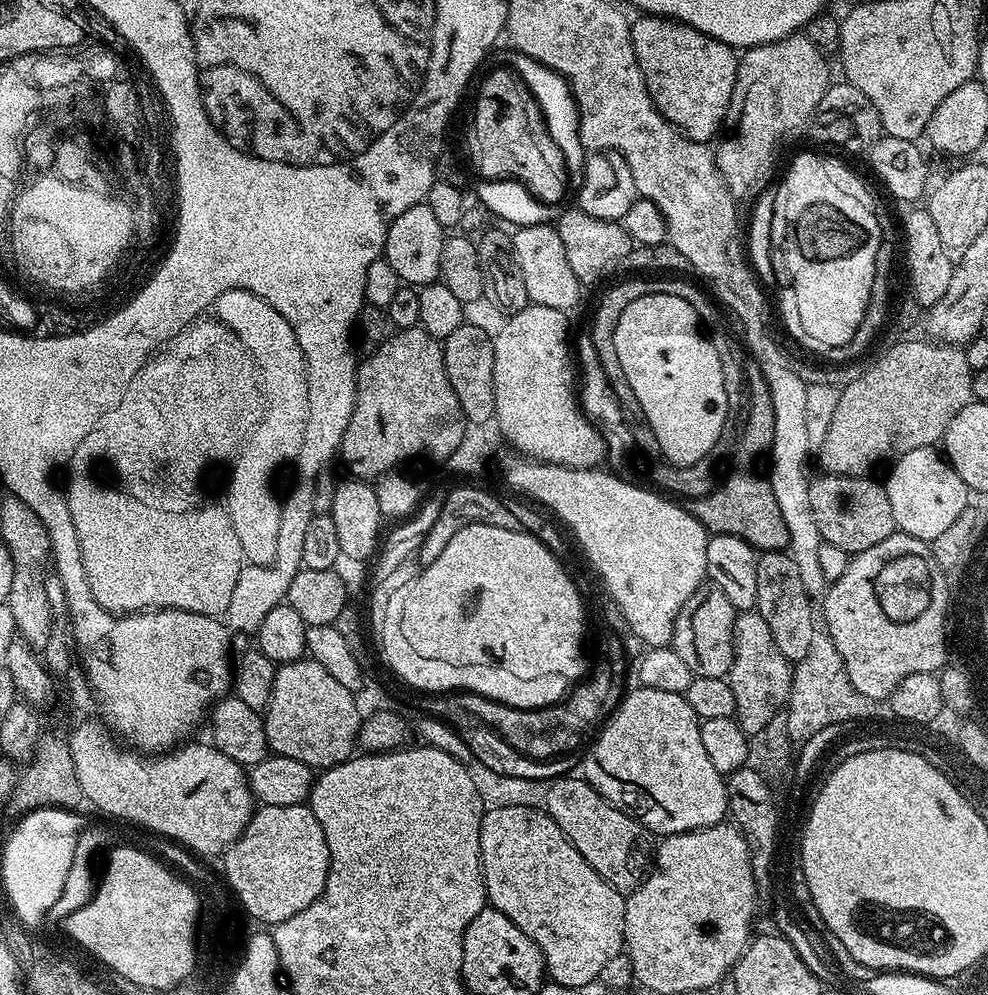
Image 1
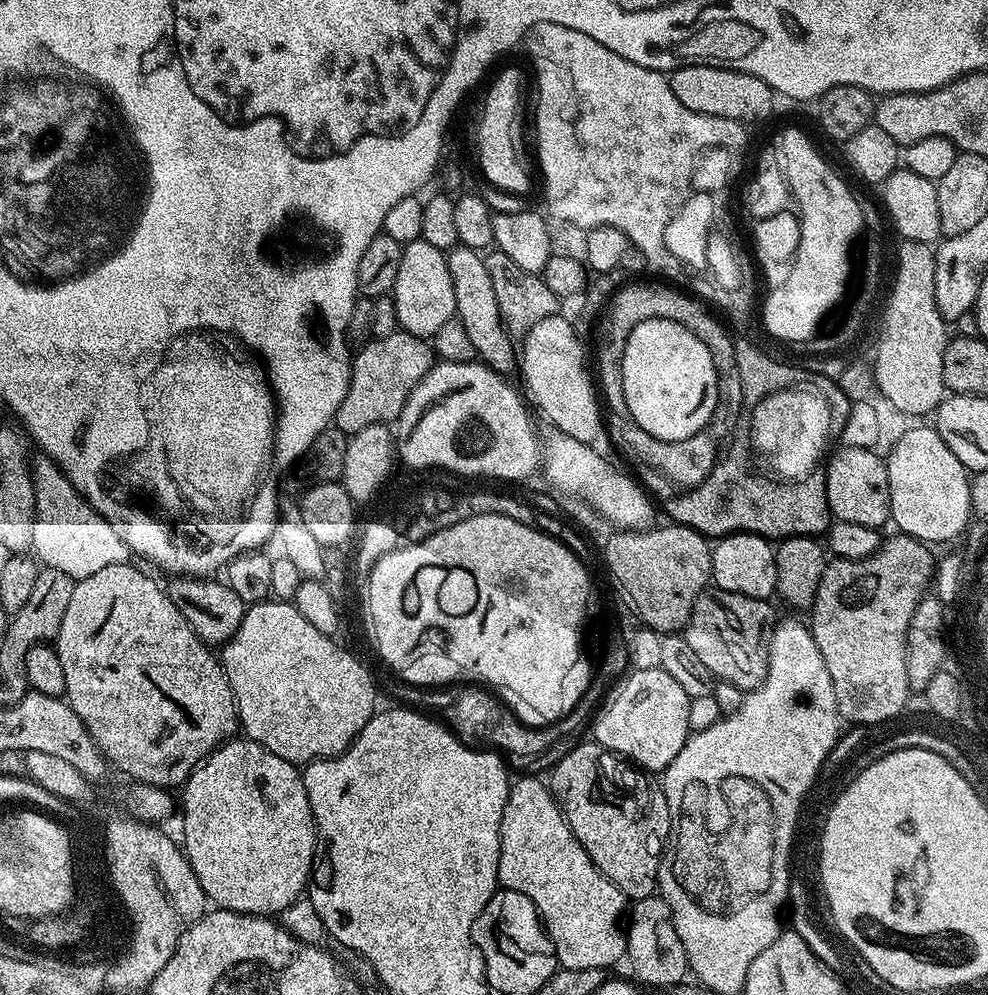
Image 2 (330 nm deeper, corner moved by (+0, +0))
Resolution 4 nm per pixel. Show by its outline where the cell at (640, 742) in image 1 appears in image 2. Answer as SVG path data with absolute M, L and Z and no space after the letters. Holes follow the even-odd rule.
M659 667L654 670L632 670L617 680L599 705L590 729L596 735L593 736L595 743L608 748L617 756L623 756L625 760L649 773L660 774L670 766L670 762L674 762L674 758L678 758L678 750L682 750L689 738L689 726L690 698L686 690L682 690L682 686L678 686L678 682L674 682L674 678L670 678L670 674Z

